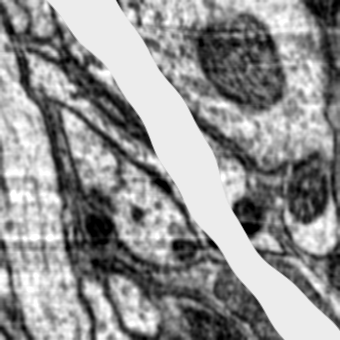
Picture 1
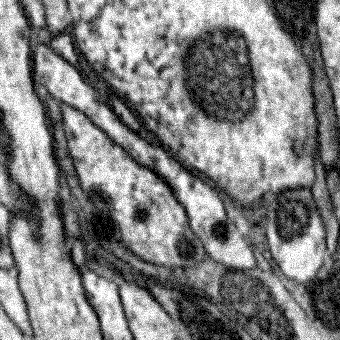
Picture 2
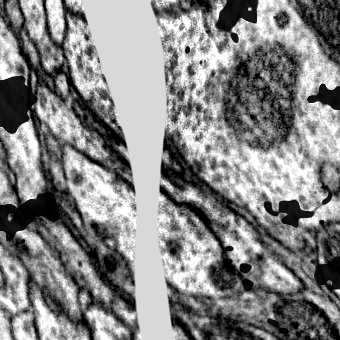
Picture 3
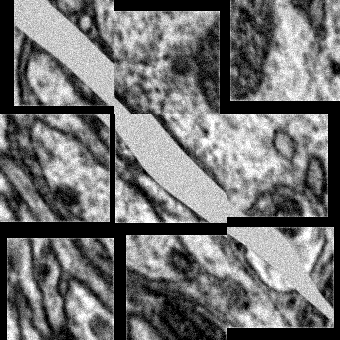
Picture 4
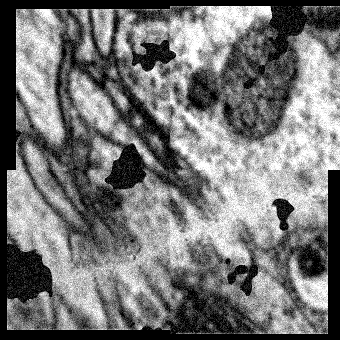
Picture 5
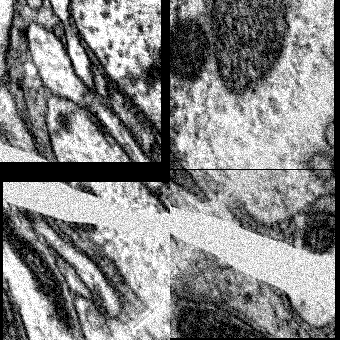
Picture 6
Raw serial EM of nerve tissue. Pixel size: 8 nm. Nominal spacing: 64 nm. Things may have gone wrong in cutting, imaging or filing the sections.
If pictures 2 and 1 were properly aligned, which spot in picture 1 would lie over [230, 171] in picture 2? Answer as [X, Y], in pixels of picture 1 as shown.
[257, 148]

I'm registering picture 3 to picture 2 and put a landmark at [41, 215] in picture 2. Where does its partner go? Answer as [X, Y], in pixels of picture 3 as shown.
[47, 255]

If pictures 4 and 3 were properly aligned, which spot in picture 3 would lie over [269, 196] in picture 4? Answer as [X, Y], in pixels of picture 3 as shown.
[321, 240]

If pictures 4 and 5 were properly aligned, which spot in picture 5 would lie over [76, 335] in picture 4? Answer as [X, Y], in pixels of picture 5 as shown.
[127, 318]

